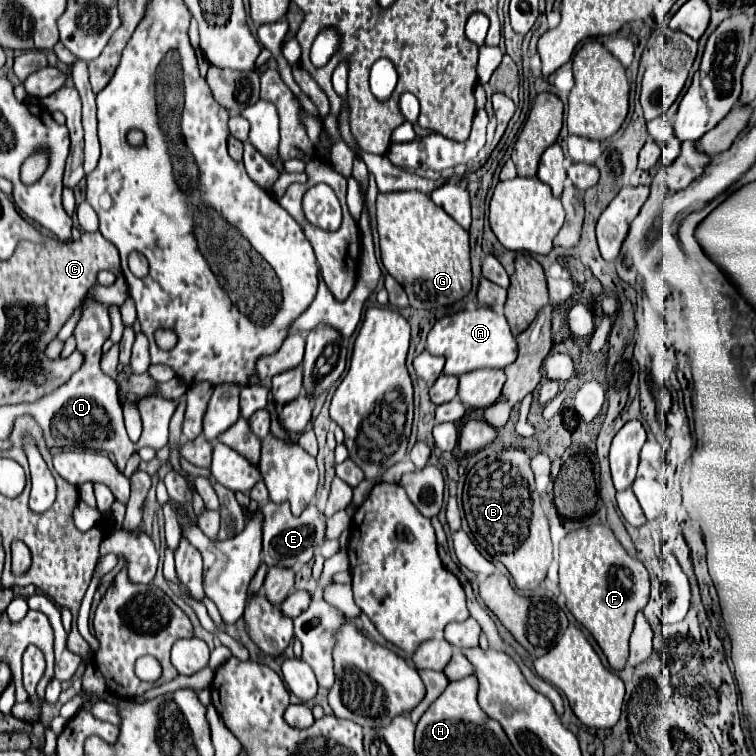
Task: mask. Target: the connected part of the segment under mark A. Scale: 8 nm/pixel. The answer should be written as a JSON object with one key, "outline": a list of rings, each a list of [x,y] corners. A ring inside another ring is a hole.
{"outline":[[[480,306],[476,310],[462,310],[458,314],[444,316],[442,320],[438,320],[428,334],[426,350],[430,354],[446,358],[444,374],[462,376],[468,370],[478,368],[506,368],[516,360],[518,346],[504,314],[498,314],[488,306]]]}

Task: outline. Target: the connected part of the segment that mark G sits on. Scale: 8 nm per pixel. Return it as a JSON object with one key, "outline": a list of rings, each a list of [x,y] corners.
{"outline":[[[422,192],[378,194],[376,220],[382,264],[404,286],[410,306],[434,310],[464,298],[472,286],[468,232]]]}

